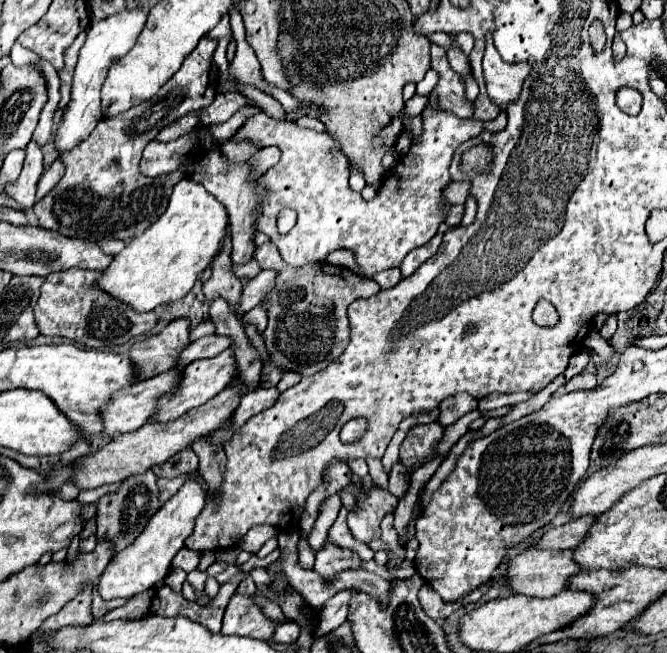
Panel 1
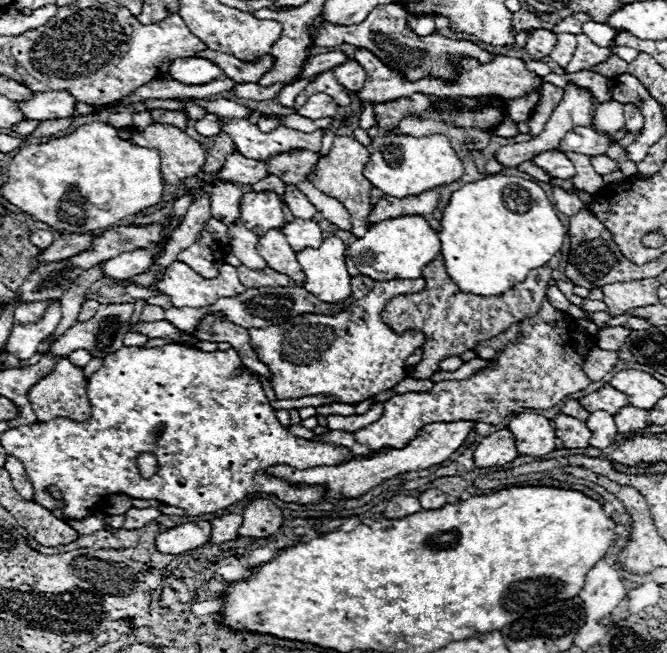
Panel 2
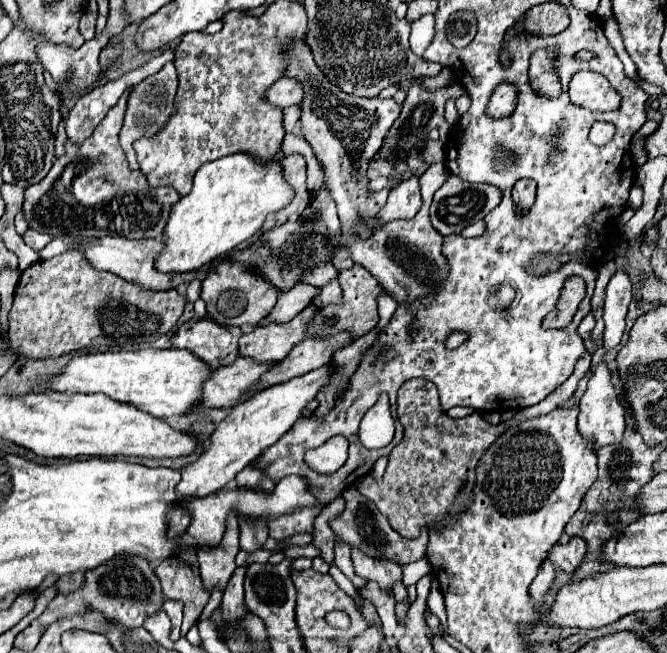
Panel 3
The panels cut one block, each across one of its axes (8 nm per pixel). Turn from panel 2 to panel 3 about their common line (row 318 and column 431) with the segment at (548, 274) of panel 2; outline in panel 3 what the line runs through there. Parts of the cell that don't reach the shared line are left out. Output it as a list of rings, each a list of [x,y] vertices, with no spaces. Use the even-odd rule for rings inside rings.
[[[613,260],[604,261],[598,267],[599,275],[591,300],[591,311],[596,320],[596,326],[590,334],[590,340],[594,342],[594,350],[586,350],[582,354],[582,360],[576,364],[576,370],[572,372],[572,376],[564,384],[560,384],[550,396],[546,396],[546,400],[542,400],[536,406],[518,410],[516,416],[512,420],[508,420],[506,424],[492,426],[478,412],[474,412],[466,418],[450,418],[440,410],[438,390],[434,384],[430,384],[428,380],[422,380],[422,378],[414,378],[414,380],[408,380],[402,384],[402,388],[398,390],[398,418],[404,426],[404,438],[400,440],[400,444],[396,444],[392,448],[388,468],[380,480],[366,476],[358,482],[358,490],[378,506],[378,510],[388,518],[390,526],[400,536],[416,538],[424,524],[428,528],[434,522],[446,524],[452,516],[456,516],[458,512],[464,512],[468,508],[468,504],[472,504],[472,498],[474,498],[472,490],[474,490],[474,478],[476,478],[476,464],[478,464],[480,456],[484,454],[484,450],[510,426],[516,426],[518,422],[534,418],[534,416],[548,414],[550,410],[562,406],[568,398],[574,396],[578,380],[590,368],[592,354],[598,348],[602,348],[605,327],[603,320],[605,288],[616,270]],[[438,500],[452,500],[446,506],[444,514],[436,514],[440,510]]]

